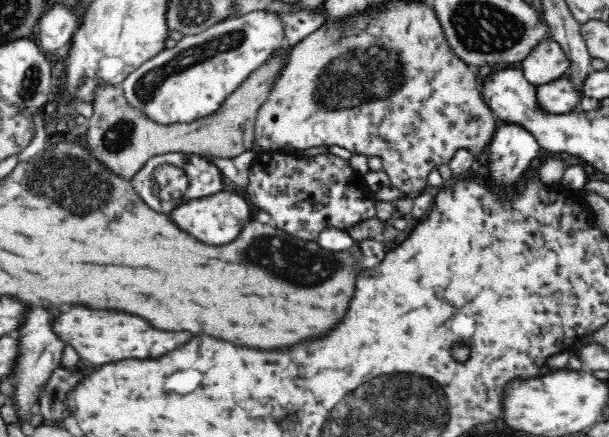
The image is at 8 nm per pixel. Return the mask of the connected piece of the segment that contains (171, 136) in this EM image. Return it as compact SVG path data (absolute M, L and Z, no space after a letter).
M293 44L277 48L270 59L262 64L231 94L215 113L193 123L174 123L162 126L147 118L141 111L125 101L122 86L99 86L94 93L94 113L87 122L87 147L101 163L117 175L130 180L156 155L173 152L197 154L202 157L234 158L253 149L253 123L258 109L268 98L274 83L283 69L286 59L282 53L290 53Z

